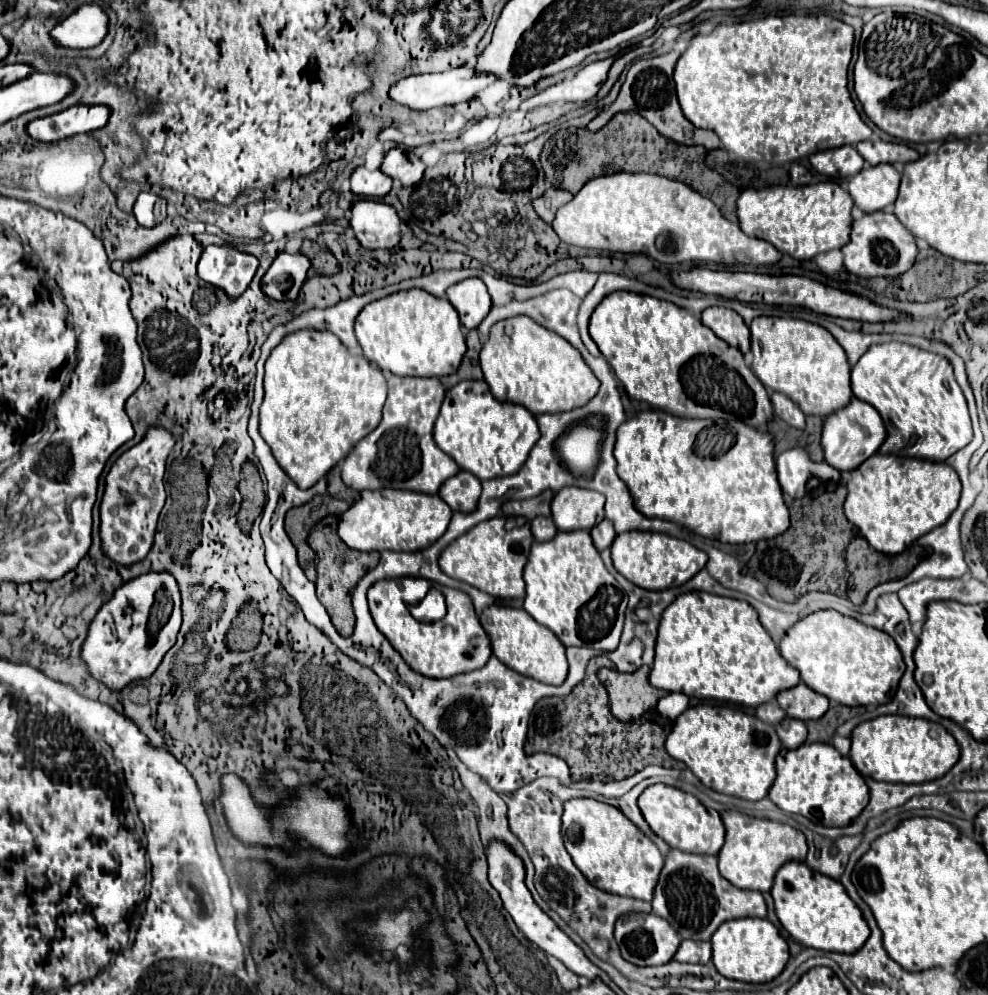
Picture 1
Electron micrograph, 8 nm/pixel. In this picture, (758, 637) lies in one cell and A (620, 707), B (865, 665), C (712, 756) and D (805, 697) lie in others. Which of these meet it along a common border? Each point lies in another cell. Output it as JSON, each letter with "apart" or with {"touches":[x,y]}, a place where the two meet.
{"A":{"touches":[651,684]},"B":{"touches":[789,662]},"C":{"touches":[734,704]},"D":{"touches":[787,688]}}

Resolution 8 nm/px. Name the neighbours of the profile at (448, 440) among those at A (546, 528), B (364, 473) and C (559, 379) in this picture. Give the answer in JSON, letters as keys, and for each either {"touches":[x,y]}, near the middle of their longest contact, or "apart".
{"A":"apart","B":{"touches":[434,439]},"C":{"touches":[507,402]}}

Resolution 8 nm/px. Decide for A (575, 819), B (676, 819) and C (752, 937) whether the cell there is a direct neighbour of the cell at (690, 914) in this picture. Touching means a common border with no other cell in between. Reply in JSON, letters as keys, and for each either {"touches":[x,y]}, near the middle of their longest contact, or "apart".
{"A":{"touches":[657,878]},"B":{"touches":[693,852]},"C":{"touches":[735,918]}}

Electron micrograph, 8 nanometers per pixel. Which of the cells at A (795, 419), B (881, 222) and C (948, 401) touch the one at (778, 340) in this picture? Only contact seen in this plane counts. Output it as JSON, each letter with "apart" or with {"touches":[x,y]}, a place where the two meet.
{"A":{"touches":[791,400]},"B":"apart","C":{"touches":[850,381]}}

